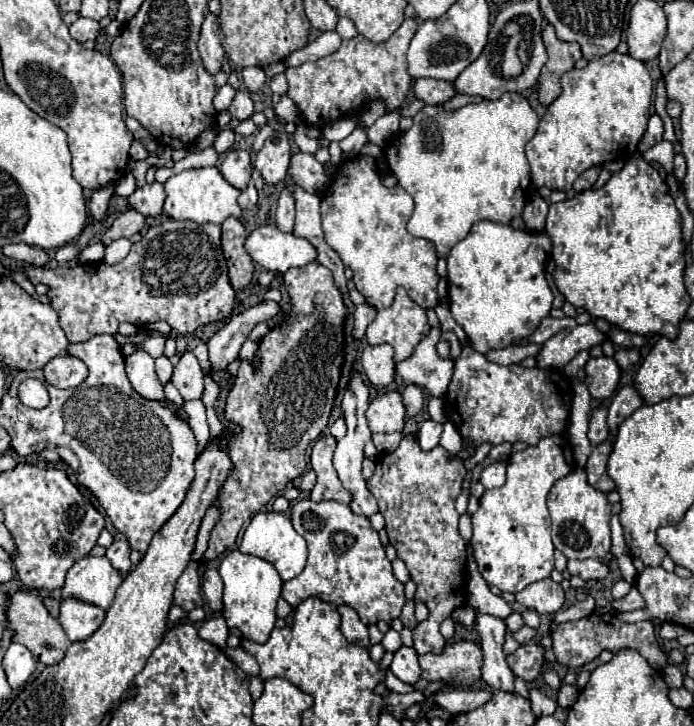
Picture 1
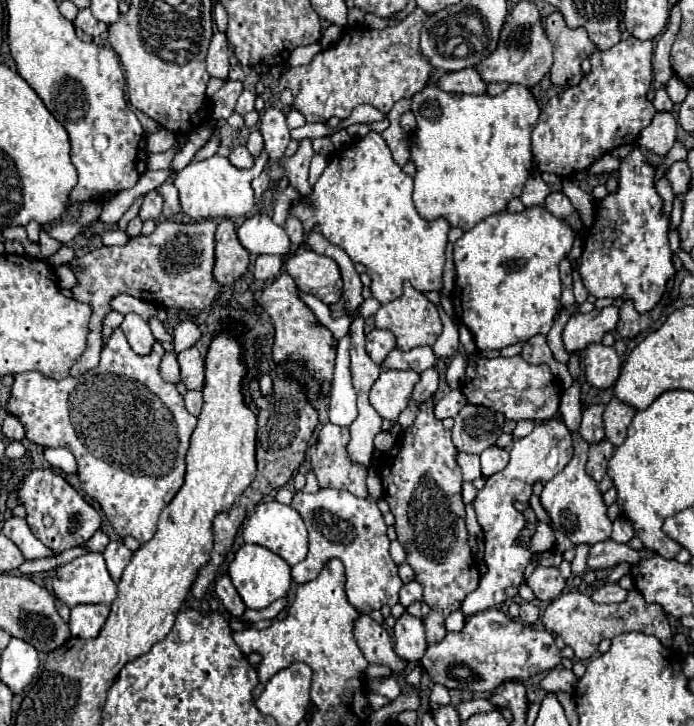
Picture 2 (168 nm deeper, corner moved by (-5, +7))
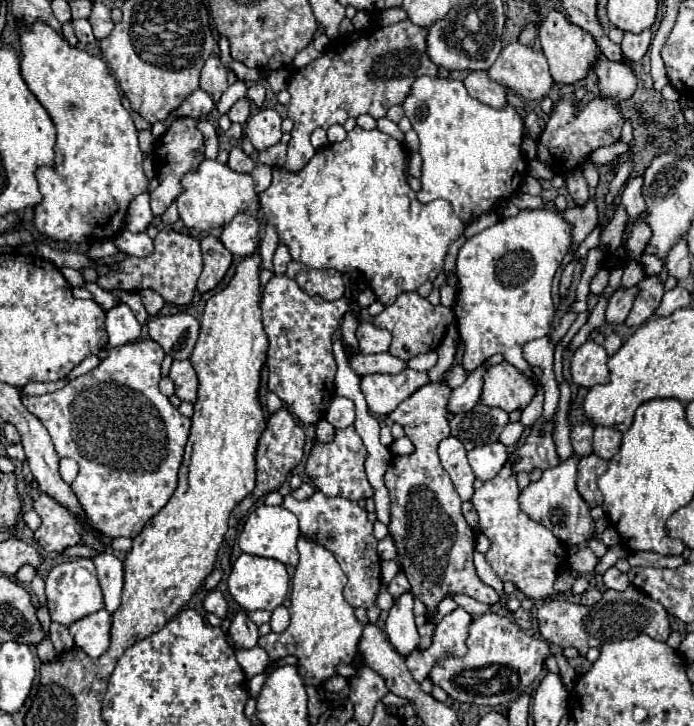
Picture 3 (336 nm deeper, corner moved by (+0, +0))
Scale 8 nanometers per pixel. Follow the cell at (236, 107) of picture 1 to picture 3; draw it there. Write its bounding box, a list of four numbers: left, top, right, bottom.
[229,99,249,125]

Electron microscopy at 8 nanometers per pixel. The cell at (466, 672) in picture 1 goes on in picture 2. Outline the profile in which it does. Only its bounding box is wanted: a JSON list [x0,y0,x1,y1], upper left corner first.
[420,608,573,692]

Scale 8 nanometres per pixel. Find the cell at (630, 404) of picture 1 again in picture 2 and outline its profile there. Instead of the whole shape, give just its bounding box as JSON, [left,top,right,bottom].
[604,398,636,446]

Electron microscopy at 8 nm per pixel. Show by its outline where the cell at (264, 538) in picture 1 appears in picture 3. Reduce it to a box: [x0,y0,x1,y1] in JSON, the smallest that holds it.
[239,505,299,567]

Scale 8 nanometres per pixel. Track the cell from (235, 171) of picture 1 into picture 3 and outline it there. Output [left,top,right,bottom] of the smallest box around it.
[227,147,255,173]

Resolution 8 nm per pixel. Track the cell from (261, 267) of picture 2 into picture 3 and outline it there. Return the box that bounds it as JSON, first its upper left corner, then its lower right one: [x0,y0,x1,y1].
[259,225,279,269]

